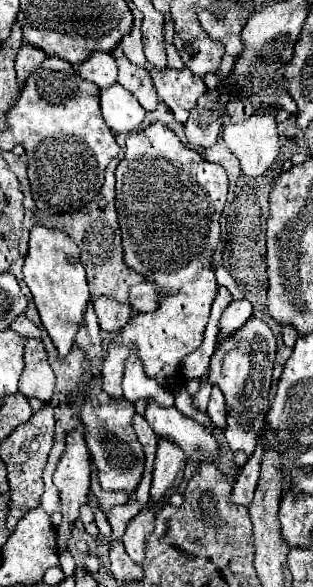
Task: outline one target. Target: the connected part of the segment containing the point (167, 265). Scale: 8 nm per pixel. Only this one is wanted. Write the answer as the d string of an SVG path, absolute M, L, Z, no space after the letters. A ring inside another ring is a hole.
M162 122L152 126L152 168L128 168L122 160L116 168L116 210L122 230L126 264L142 272L148 282L164 288L156 312L132 316L114 338L102 366L102 386L112 398L122 398L124 360L136 344L148 372L166 388L176 390L180 362L202 344L210 304L218 284L210 268L220 240L220 216L227 202L228 178L222 166L204 160L196 150L184 146ZM148 186L148 196L146 196Z

